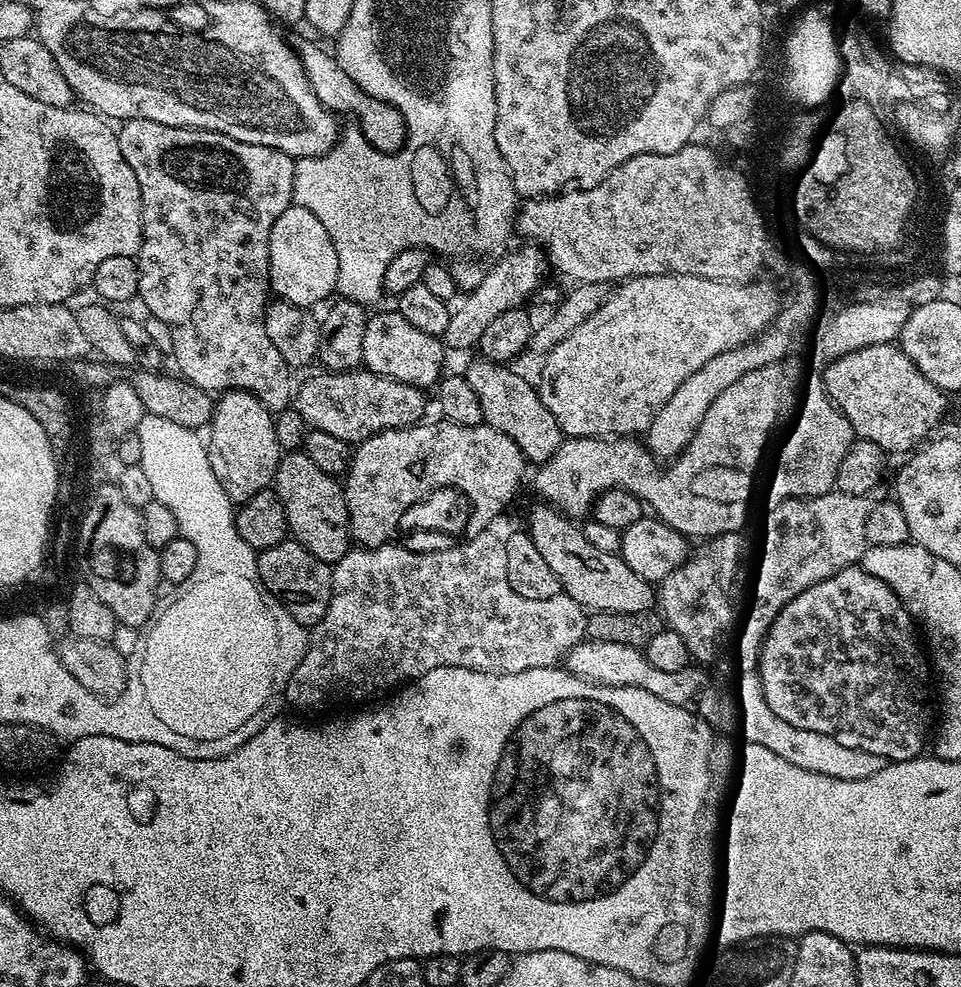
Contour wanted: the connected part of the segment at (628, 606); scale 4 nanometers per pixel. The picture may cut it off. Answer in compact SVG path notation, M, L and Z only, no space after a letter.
M587 541L578 552L570 552L570 558L578 560L578 578L568 578L568 572L556 577L562 578L563 595L581 608L592 612L646 612L653 607L653 585L639 577L617 553L603 553Z

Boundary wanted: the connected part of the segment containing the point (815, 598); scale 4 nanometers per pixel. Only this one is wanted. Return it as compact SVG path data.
M853 566L810 586L805 594L820 612L820 630L826 632L828 628L832 642L826 660L828 674L824 674L822 684L816 684L818 698L822 700L816 700L814 710L804 710L806 714L798 710L800 722L790 722L790 726L835 736L846 746L878 754L888 762L917 759L923 753L920 751L928 740L928 727L932 724L932 708L928 705L930 660L916 641L914 617L896 596L895 589L864 571L863 567Z

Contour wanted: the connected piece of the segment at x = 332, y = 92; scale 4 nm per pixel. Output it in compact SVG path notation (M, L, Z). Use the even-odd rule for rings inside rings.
M308 40L304 45L299 45L298 55L305 61L304 73L308 76L314 94L330 112L341 117L352 115L360 123L359 135L371 148L389 154L395 154L403 149L408 139L408 127L404 125L403 114L393 104L366 94L366 90L362 90L346 70L342 70L335 55L331 51L323 52L314 41Z

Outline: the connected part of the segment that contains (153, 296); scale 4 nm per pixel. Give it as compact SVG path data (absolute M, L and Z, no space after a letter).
M128 120L121 123L118 128L118 135L120 137L120 149L122 150L122 158L126 158L126 162L130 162L130 170L134 170L134 178L138 178L138 186L140 187L140 222L144 225L144 234L140 241L140 251L138 253L138 263L140 265L140 295L146 302L148 312L151 317L154 317L162 322L166 322L166 326L170 326L170 336L172 338L172 350L171 355L176 356L176 364L179 375L198 386L203 393L215 392L249 392L251 396L257 396L262 403L268 408L269 411L279 412L287 407L293 401L294 398L294 386L291 385L289 380L290 376L285 368L284 359L282 354L278 354L278 346L274 346L270 342L270 334L266 334L264 326L264 314L266 311L266 305L269 303L270 297L270 285L268 283L268 243L270 242L270 230L274 226L274 222L290 207L293 203L292 198L292 183L294 182L294 170L296 169L293 157L287 156L285 152L279 152L274 150L270 146L258 146L257 144L251 144L250 142L238 142L234 138L230 138L226 134L218 134L217 132L207 132L201 128L175 128L174 126L166 126L162 122L150 122L149 120Z

